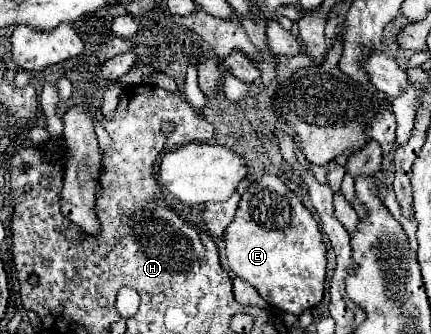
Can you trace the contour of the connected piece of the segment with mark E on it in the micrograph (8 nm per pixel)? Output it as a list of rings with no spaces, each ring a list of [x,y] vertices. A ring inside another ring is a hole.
[[[267,174],[247,186],[223,240],[233,274],[255,286],[271,306],[299,316],[323,300],[327,272],[323,236],[311,212],[281,178]]]

